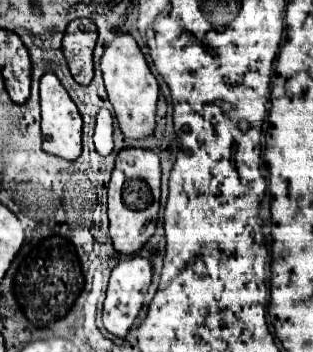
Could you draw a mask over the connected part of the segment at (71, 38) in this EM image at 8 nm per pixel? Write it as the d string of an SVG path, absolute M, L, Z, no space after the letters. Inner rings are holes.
M75 19L67 25L67 31L65 31L65 37L63 37L63 55L67 59L67 65L71 69L71 75L73 79L79 83L79 85L89 85L91 79L93 79L93 49L95 49L95 41L97 41L97 31L93 27L91 19Z

